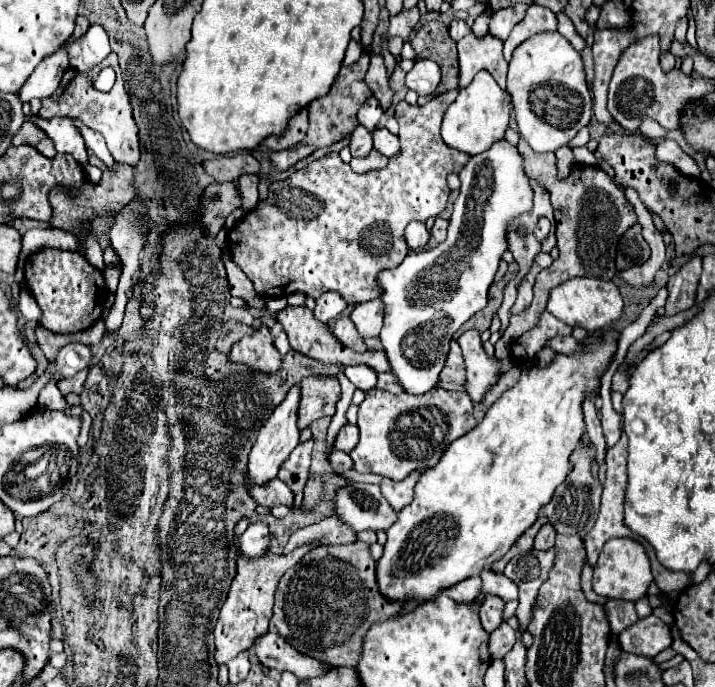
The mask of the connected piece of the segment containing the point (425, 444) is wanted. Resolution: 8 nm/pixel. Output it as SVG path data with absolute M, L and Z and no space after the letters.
M370 390L366 392L366 400L360 404L358 410L358 428L360 428L360 442L356 448L350 450L350 458L354 462L354 472L370 472L380 474L390 480L402 480L406 474L414 470L432 468L438 464L440 456L444 454L446 446L452 444L456 438L464 436L476 426L474 406L466 392L458 390L432 390L422 396L422 404L410 396L394 396L384 390Z

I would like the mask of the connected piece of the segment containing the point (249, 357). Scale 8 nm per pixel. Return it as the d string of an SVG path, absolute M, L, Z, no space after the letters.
M266 326L254 330L254 334L238 340L230 350L232 362L242 362L250 368L258 368L262 372L276 372L280 368L282 356L274 348L274 340Z

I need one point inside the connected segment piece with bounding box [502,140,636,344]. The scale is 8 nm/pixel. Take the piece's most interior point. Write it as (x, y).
(591, 212)

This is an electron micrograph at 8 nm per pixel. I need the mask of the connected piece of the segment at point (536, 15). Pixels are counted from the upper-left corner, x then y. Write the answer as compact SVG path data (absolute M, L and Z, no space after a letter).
M538 4L530 6L526 16L522 18L522 22L518 22L514 26L508 40L504 42L504 58L510 60L514 48L518 44L522 44L524 40L528 40L530 36L540 34L540 32L554 32L554 30L556 30L556 14L544 6L538 6Z

